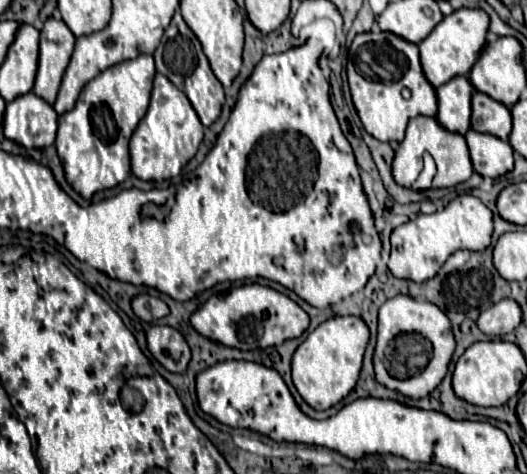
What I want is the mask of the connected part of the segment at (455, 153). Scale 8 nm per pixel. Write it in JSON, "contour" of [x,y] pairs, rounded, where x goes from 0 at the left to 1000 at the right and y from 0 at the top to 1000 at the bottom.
{"contour":[[[791,245],[791,249],[776,253],[769,295],[757,304],[757,316],[753,316],[750,338],[746,338],[746,376],[761,392],[769,392],[769,397],[784,392],[784,384],[791,380],[791,371],[795,371],[795,363],[803,354],[803,325],[806,321],[814,321],[822,329],[825,346],[829,346],[829,367],[822,376],[822,397],[863,392],[871,384],[882,384],[898,363],[898,346],[894,346],[894,333],[890,333],[882,287],[852,278],[848,270],[833,266],[833,257],[825,249]]]}

